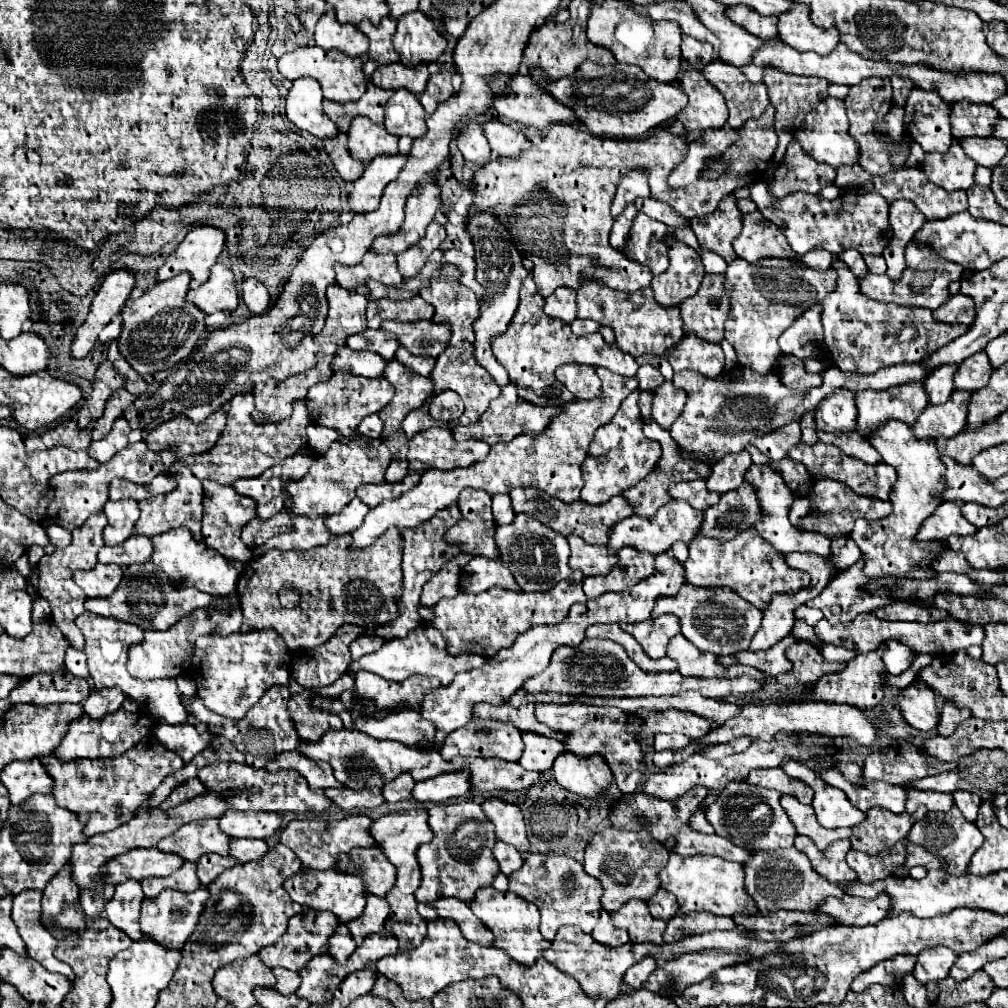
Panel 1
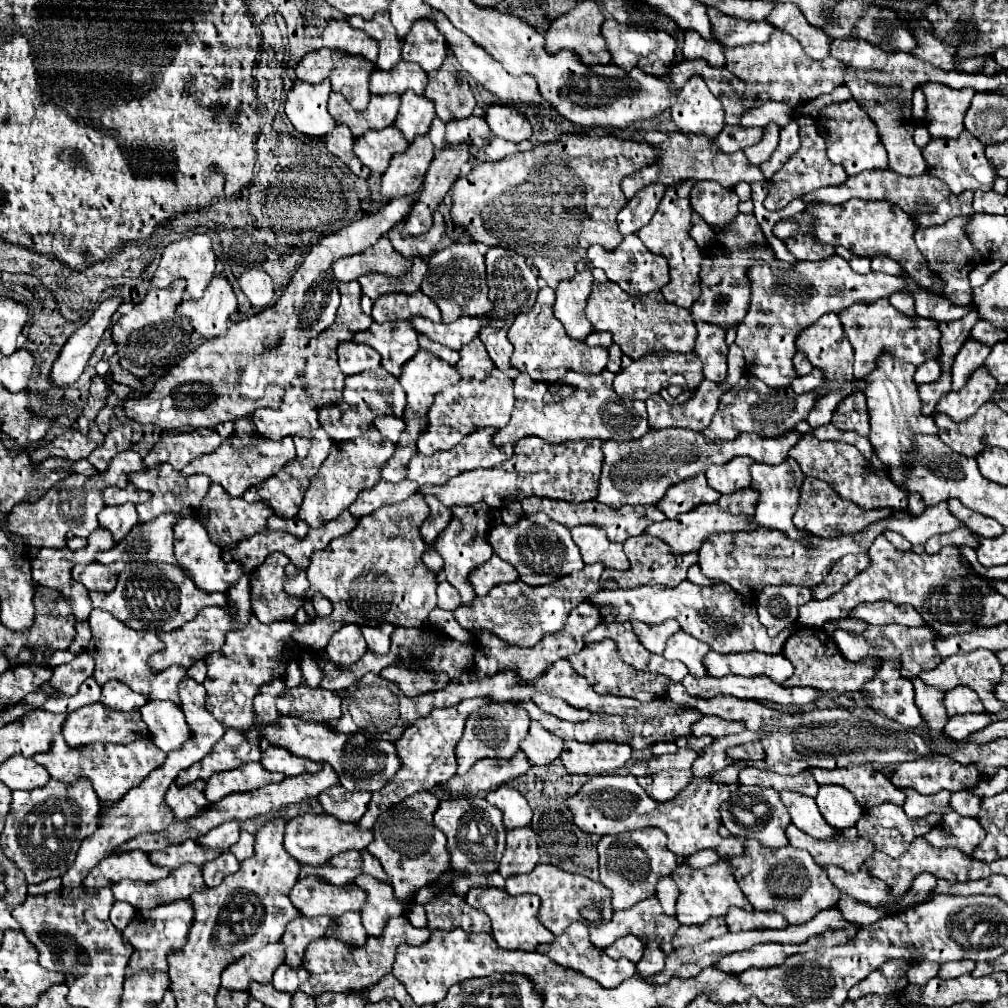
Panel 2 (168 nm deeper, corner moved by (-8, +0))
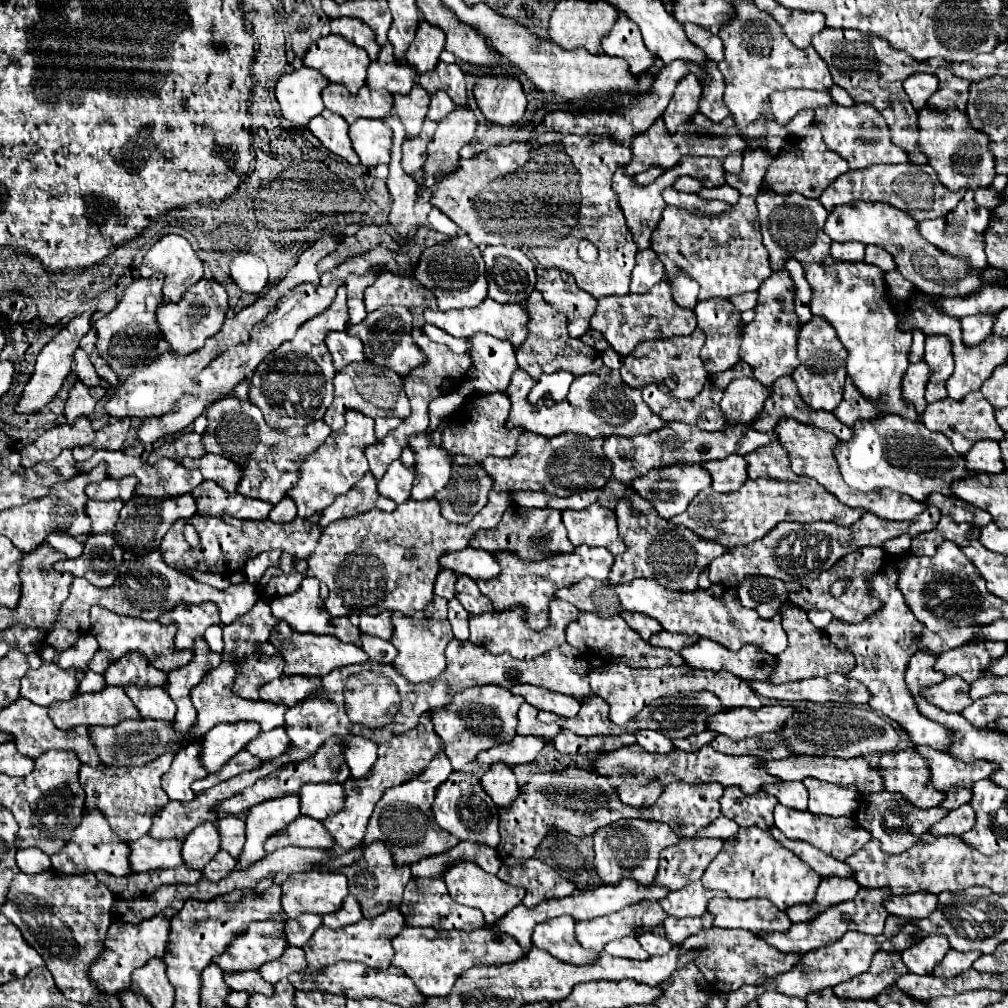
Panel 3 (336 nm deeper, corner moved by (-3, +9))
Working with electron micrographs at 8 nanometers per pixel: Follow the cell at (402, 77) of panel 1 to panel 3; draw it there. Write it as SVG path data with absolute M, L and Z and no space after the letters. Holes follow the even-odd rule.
M386 44L382 46L378 58L368 66L366 86L370 86L372 90L386 88L392 94L408 94L414 86L416 74L418 72L414 70L414 66L396 60L392 46Z

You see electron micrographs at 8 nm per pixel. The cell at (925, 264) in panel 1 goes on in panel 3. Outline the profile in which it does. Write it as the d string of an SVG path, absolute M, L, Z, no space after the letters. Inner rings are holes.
M966 190L962 202L950 214L946 214L946 218L918 222L918 232L922 234L922 238L926 238L938 250L952 254L956 258L970 258L968 260L970 272L982 272L988 266L986 252L984 252L984 230L988 224L990 224L990 210L976 206L974 192Z

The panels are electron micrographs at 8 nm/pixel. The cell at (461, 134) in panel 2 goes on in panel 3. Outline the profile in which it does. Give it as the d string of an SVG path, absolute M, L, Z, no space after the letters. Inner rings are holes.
M436 92L432 96L432 102L430 102L430 108L428 108L428 118L434 120L434 122L440 122L444 120L450 112L454 112L458 106L448 98L448 94L444 92Z

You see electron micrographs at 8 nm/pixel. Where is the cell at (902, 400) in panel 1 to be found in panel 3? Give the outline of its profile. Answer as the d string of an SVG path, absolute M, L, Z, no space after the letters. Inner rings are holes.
M928 336L924 360L930 366L930 380L926 384L926 402L946 398L946 380L952 376L952 342L946 336Z

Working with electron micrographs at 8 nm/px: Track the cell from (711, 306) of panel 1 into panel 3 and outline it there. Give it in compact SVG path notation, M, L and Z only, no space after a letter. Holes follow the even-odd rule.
M762 148L746 150L742 172L726 174L726 182L736 190L740 190L740 202L734 204L730 212L724 212L714 218L700 218L694 212L686 212L684 208L676 208L676 206L664 208L660 222L652 232L652 248L662 258L668 278L674 276L678 268L678 270L686 270L700 284L700 294L698 294L700 302L710 298L728 300L736 294L756 292L760 286L758 274L762 272L762 280L766 280L774 272L768 252L762 244L758 206L756 206L760 184L774 158L776 156L770 154L770 150L762 150Z

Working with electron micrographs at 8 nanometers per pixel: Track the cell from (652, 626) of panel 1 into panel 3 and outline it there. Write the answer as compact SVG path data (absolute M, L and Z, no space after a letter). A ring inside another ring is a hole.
M626 612L626 614L620 614L630 628L634 628L644 640L648 640L652 634L660 632L662 630L662 624L646 614L638 614L638 612Z

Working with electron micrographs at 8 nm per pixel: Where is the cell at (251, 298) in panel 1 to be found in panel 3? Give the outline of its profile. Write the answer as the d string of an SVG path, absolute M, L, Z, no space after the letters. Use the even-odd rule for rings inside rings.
M240 254L230 262L230 276L242 292L260 294L268 284L268 270L262 258L252 254Z

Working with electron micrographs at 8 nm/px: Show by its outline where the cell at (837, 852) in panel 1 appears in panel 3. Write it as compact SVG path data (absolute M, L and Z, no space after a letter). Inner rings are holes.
M782 804L774 808L774 824L778 830L790 838L790 840L804 840L812 844L818 850L824 850L826 854L834 856L836 860L846 860L850 854L854 854L858 848L862 848L870 840L870 832L858 826L856 818L832 818L832 816L814 816L810 812L790 810Z

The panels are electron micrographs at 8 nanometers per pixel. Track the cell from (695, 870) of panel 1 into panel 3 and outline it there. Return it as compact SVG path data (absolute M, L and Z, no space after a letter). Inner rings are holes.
M690 884L684 886L682 890L676 890L674 894L668 894L660 906L668 912L668 916L676 918L686 918L686 916L702 916L708 910L708 902L712 896L726 898L728 894L724 892L710 892L702 884Z

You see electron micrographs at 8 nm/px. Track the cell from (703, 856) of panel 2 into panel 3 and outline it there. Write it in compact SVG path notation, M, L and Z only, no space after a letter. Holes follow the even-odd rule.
M692 838L668 846L660 854L660 868L654 884L672 890L700 880L708 864L718 856L722 840L718 838Z

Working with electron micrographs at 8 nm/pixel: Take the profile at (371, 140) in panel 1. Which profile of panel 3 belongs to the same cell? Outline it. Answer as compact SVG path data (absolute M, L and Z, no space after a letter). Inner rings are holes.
M360 118L354 126L350 126L350 140L362 166L372 168L390 162L392 130L384 120Z

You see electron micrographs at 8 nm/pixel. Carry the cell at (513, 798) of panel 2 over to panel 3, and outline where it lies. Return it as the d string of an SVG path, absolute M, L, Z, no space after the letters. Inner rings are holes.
M494 766L494 770L484 772L480 782L498 808L510 808L520 794L516 776L506 766Z

